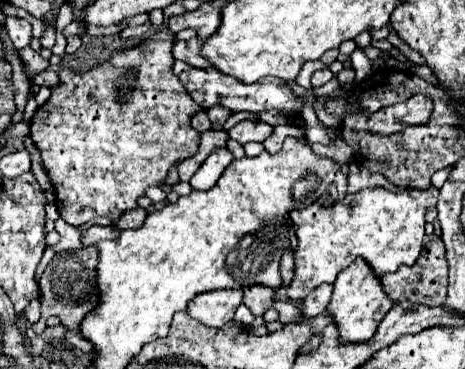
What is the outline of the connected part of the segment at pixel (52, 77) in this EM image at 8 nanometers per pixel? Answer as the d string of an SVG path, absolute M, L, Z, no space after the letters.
M48 68L48 70L40 72L40 74L36 74L36 76L32 78L32 82L34 82L34 84L38 84L38 86L48 86L48 88L56 88L56 86L60 84L60 78L58 78L58 72L56 72L56 70Z

